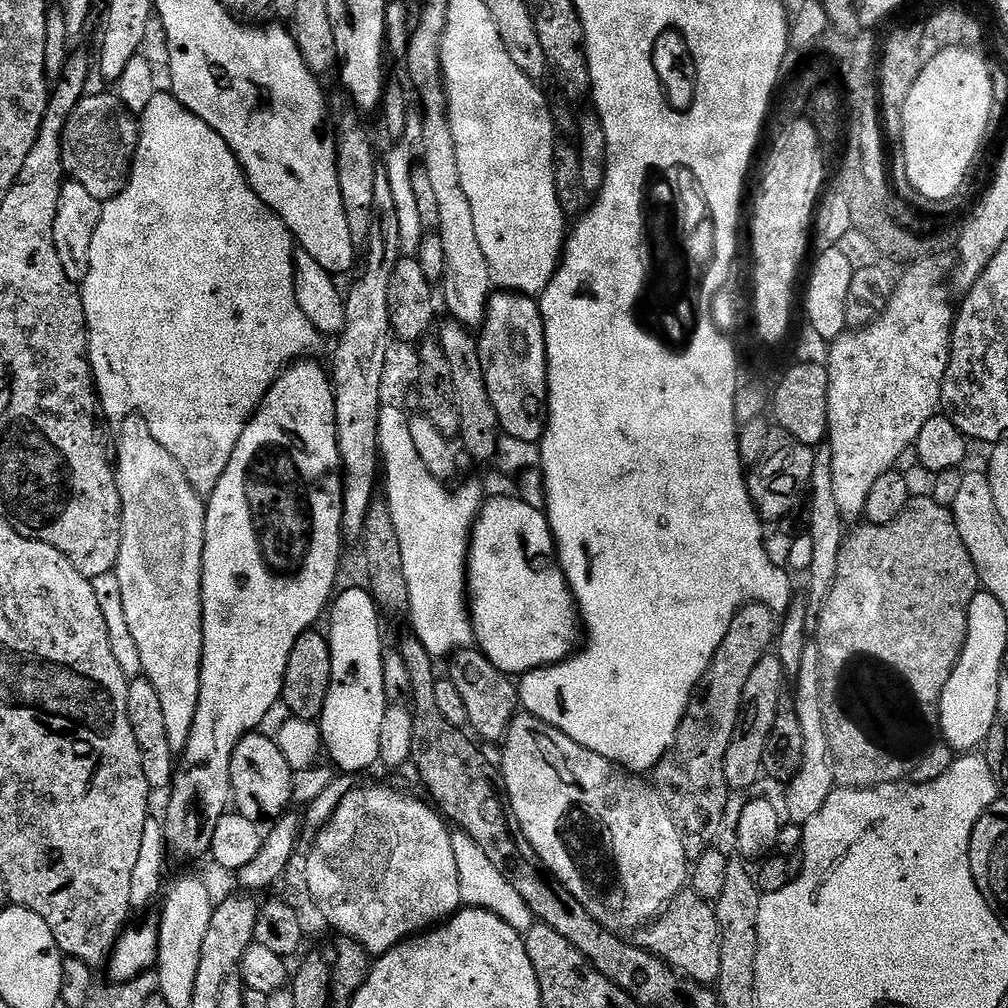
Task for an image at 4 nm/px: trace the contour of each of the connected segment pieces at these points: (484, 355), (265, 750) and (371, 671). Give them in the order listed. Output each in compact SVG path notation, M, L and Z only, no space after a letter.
M493 291L492 297L488 299L484 326L478 332L478 347L486 378L486 390L490 394L490 402L494 402L501 433L505 437L524 437L539 445L548 422L548 355L544 319L539 303L531 297L521 296L519 292Z
M260 730L250 732L242 737L238 746L234 746L234 754L230 758L231 803L242 818L275 822L289 811L292 804L294 773L286 758L282 758L282 750L278 750L275 739L262 733Z
M361 588L341 591L331 601L332 625L326 628L332 651L332 681L318 723L326 756L344 774L377 767L378 737L382 734L382 718L386 718L389 705L382 678L382 654L386 647L385 641L380 641L382 616L371 591Z

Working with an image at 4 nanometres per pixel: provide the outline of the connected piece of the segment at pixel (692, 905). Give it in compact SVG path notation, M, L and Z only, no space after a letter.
M691 890L677 896L667 911L635 933L634 940L639 947L651 952L656 959L663 960L673 972L693 985L712 986L719 978L721 959L716 910Z

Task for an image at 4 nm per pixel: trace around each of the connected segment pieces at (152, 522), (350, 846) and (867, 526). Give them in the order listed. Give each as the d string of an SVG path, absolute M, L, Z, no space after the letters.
M129 416L128 419L119 421L120 437L114 444L114 467L116 470L116 485L118 494L122 500L122 546L118 554L114 573L118 578L118 583L122 590L123 613L126 616L126 623L130 628L131 637L134 638L135 645L138 646L141 666L143 668L143 679L150 681L155 693L158 694L159 701L162 702L162 715L166 721L166 742L170 742L170 750L173 754L183 753L190 738L190 730L194 726L194 714L198 714L200 705L200 663L204 657L204 607L202 606L202 570L204 569L204 531L206 522L204 514L206 511L205 501L199 492L190 486L182 466L174 462L174 458L165 448L158 446L154 434L150 434L150 426L140 416Z
M353 787L352 792L346 794L341 804L334 810L333 816L323 829L315 833L312 849L308 852L308 861L304 864L304 884L320 911L320 916L340 936L348 936L354 942L358 942L373 957L379 958L390 951L395 944L415 937L433 926L453 917L461 911L460 875L458 874L458 862L452 846L452 835L447 823L438 815L435 807L422 804L418 800L411 800L408 796L395 796L384 788L360 788Z
M930 498L913 499L910 507L898 519L889 524L865 523L856 533L844 541L838 562L837 580L821 612L821 622L814 635L814 642L820 647L820 669L822 670L822 718L826 718L826 738L832 751L832 774L835 783L842 788L877 788L883 784L899 784L907 781L933 743L932 735L937 735L940 727L940 699L950 674L962 658L966 646L968 611L976 593L981 591L980 579L970 562L970 550L966 550L958 526L952 517L951 508L943 508Z

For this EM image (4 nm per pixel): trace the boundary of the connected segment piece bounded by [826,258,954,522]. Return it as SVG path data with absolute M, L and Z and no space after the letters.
M921 258L907 265L908 273L895 285L892 298L888 301L888 305L884 308L882 315L876 319L873 324L868 324L864 328L858 328L849 331L840 337L831 345L832 353L826 359L826 367L828 370L828 439L827 444L833 450L833 474L834 474L834 497L838 502L843 519L851 522L851 520L860 520L864 514L866 506L866 498L870 498L870 489L873 488L874 482L878 482L878 478L882 478L882 474L893 471L896 466L896 459L901 456L905 450L915 445L918 434L922 430L922 426L926 426L926 422L930 422L930 418L937 415L940 408L940 391L942 390L942 382L946 374L946 366L948 359L952 353L952 325L954 323L954 306L948 302L947 296L944 294L944 280L946 284L946 272L944 276L944 268L938 261L933 258Z

